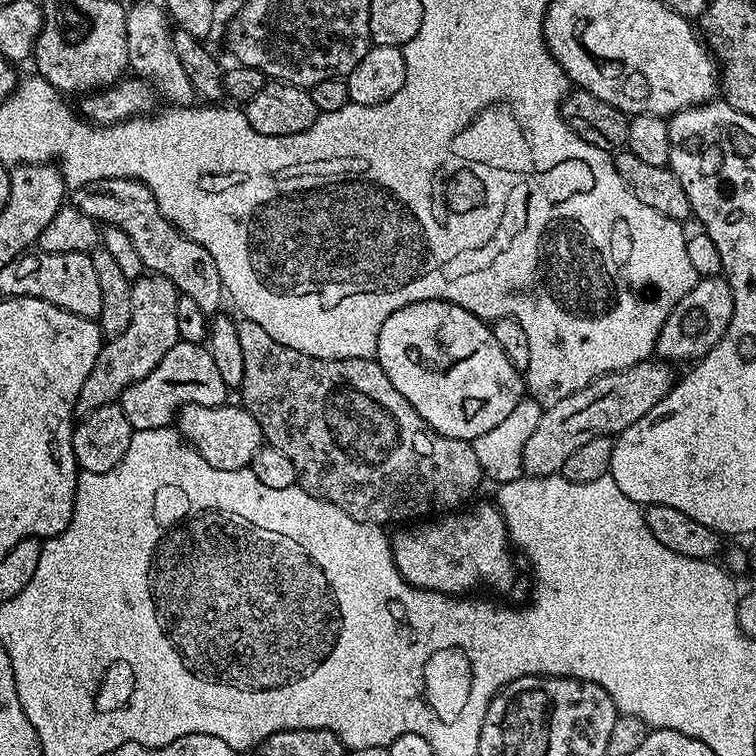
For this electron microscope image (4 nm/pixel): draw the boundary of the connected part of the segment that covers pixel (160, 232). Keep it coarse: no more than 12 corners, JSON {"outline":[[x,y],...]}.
{"outline":[[98,178],[70,204],[134,242],[145,269],[203,312],[225,303],[218,265],[142,181]]}

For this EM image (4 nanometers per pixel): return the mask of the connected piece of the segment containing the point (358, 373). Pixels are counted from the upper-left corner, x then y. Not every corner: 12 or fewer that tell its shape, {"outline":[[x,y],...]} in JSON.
{"outline":[[237,323],[239,403],[296,484],[377,526],[482,473],[375,359]]}

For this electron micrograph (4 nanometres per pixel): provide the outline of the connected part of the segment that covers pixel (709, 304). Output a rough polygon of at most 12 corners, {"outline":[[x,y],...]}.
{"outline":[[697,279],[658,334],[655,355],[695,362],[726,334],[734,294]]}

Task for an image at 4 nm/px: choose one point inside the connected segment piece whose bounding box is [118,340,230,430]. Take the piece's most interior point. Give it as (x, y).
(187, 375)

